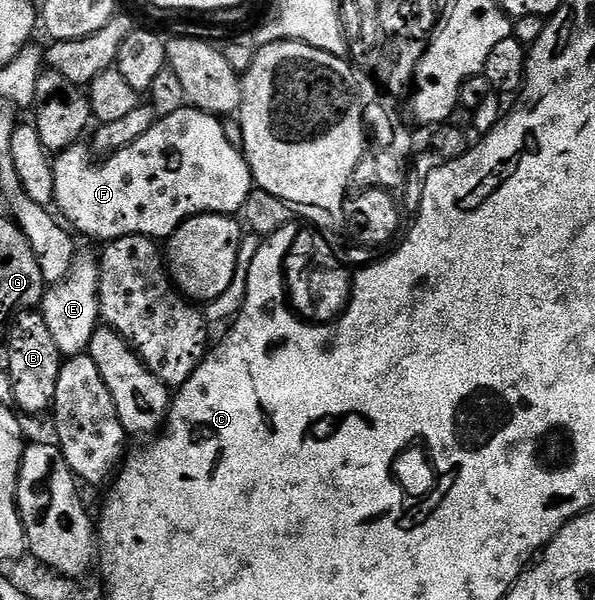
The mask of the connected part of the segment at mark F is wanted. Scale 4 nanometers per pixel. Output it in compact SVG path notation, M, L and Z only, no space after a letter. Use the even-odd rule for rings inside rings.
M184 106L156 119L149 134L141 134L137 142L106 157L102 163L96 162L92 153L83 149L82 143L74 144L72 148L58 153L53 160L54 207L59 208L58 215L64 221L67 219L66 223L80 237L83 235L91 240L110 242L126 236L170 238L191 216L238 213L253 191L251 167L236 141L234 144L227 137L219 120L222 119L218 115L203 112L194 106Z

